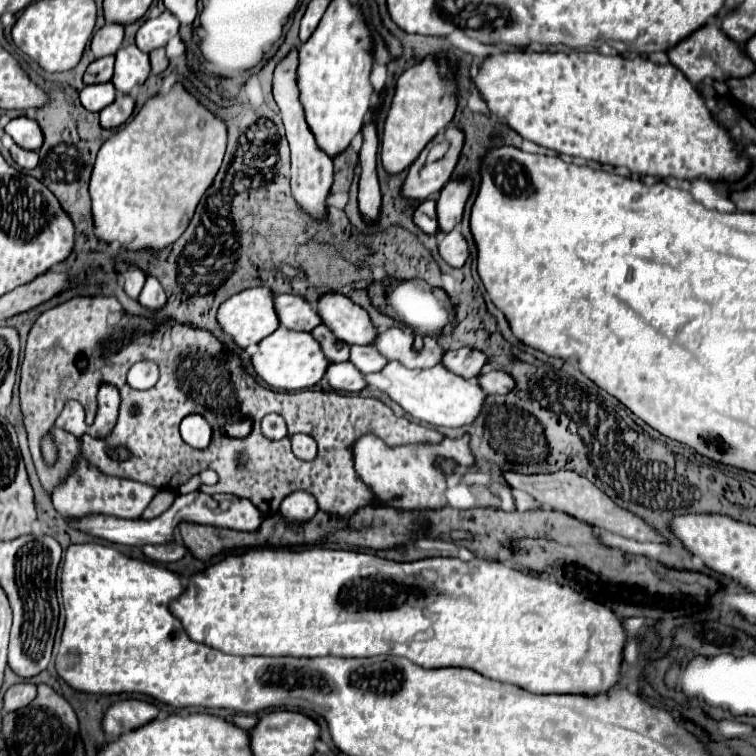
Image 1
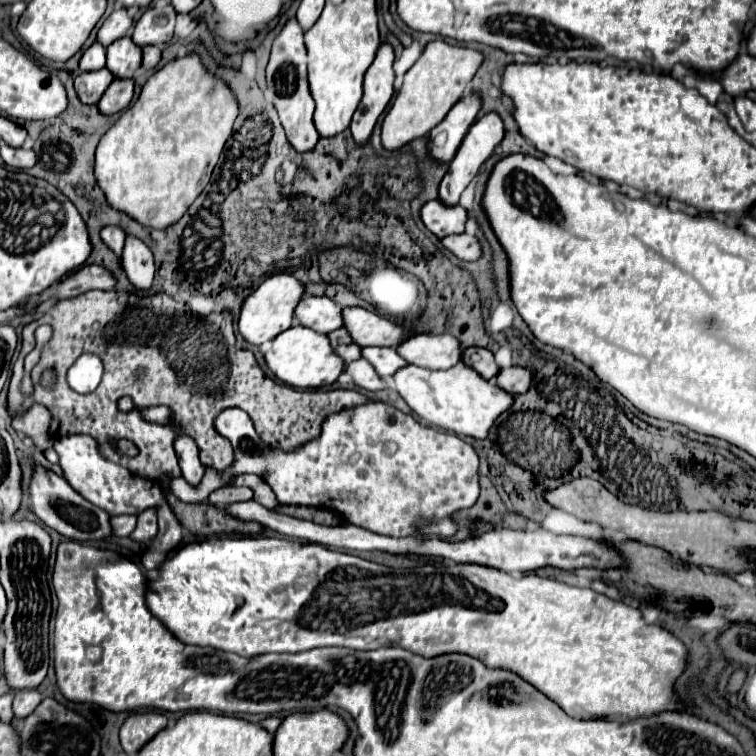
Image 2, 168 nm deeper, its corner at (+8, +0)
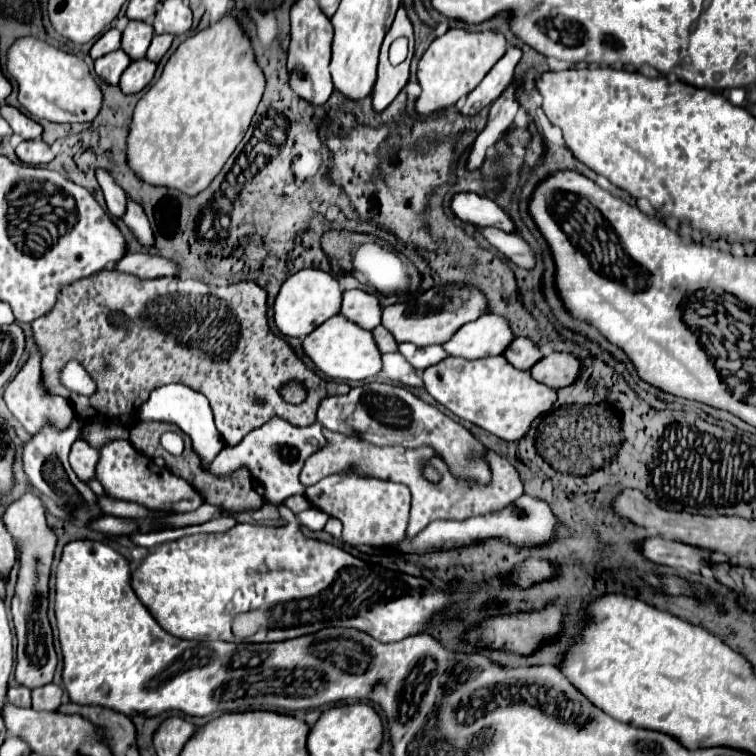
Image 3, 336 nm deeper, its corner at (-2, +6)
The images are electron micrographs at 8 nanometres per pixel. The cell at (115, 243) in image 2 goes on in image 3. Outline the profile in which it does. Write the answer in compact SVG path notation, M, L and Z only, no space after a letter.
M97 169L97 181L105 193L107 209L113 217L121 217L125 213L125 191L117 185L117 181L111 177L107 169Z

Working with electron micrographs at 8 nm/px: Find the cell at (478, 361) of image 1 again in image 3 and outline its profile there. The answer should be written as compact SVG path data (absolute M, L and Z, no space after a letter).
M517 337L509 347L505 357L511 361L511 365L515 365L517 369L531 369L543 355L537 347L535 341L531 341L529 337Z

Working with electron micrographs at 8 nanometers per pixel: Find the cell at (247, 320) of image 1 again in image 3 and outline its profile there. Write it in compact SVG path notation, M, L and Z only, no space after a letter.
M301 269L283 283L277 295L275 325L285 337L305 339L315 327L341 313L341 301L343 301L343 289L331 273L321 269Z

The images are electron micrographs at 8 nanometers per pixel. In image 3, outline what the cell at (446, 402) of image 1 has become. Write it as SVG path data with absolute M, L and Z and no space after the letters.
M503 355L483 359L449 357L427 367L423 371L423 381L425 389L457 417L471 421L505 441L523 439L531 425L547 415L557 401L557 389L535 381L529 371L515 369Z

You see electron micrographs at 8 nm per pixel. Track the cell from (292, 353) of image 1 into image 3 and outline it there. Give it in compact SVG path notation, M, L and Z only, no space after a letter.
M343 315L331 317L323 325L319 325L309 337L303 341L303 351L315 363L321 373L333 381L363 381L367 377L375 377L381 373L381 351L373 339L373 333L347 321Z

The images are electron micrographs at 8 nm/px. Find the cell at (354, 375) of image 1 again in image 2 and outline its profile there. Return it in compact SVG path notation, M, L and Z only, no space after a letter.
M357 359L345 365L345 375L353 379L353 385L365 391L379 391L385 387L385 383L379 379L379 375L373 371L373 367L365 359Z

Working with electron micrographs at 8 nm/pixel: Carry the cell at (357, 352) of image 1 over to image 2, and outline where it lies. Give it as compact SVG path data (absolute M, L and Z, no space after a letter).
M365 347L361 357L365 357L369 363L373 363L373 369L377 369L379 377L393 375L399 367L405 367L405 361L401 357L397 357L397 353L393 349L385 349L385 347Z

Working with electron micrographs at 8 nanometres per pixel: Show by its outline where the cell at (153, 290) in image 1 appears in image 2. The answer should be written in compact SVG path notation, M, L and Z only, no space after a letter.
M127 237L123 247L123 269L131 285L139 291L147 291L153 285L153 253L137 237Z

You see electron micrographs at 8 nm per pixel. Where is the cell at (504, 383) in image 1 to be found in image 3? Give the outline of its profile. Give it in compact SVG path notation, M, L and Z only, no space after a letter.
M551 353L531 369L531 375L537 381L543 381L545 385L551 385L555 389L575 383L579 373L581 359L571 353Z

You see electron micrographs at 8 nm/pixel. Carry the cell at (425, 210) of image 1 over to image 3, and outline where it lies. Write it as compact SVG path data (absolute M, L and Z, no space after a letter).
M459 193L451 203L453 213L469 223L477 223L479 227L497 227L507 233L515 233L515 223L505 209L501 209L495 201L479 197L475 193Z

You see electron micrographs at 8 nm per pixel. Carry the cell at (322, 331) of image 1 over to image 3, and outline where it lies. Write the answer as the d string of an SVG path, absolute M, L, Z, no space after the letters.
M379 325L379 329L373 329L373 333L375 333L375 341L383 353L395 353L397 351L399 343L383 325Z

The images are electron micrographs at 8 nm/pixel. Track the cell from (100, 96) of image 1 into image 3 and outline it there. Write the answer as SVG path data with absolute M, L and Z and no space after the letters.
M117 49L115 53L107 53L107 57L99 57L95 61L95 73L103 81L117 85L121 79L121 73L127 69L129 63L131 63L131 59L127 57L127 53L123 49Z

